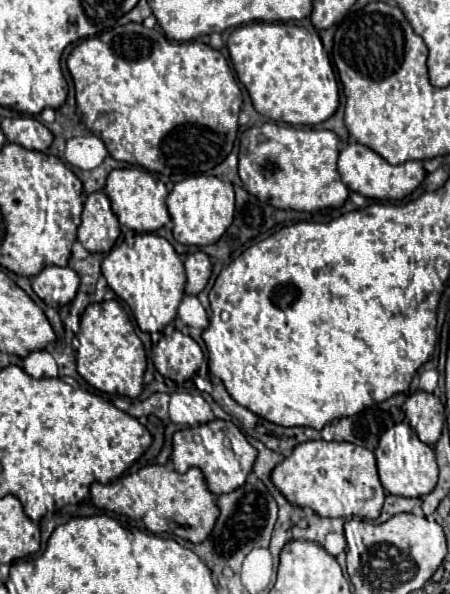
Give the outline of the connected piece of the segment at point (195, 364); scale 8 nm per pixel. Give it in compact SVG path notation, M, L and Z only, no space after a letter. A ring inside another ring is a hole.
M174 331L170 336L162 336L152 355L153 364L160 371L160 375L172 379L174 383L190 379L198 371L202 359L204 353L200 345L180 331Z

